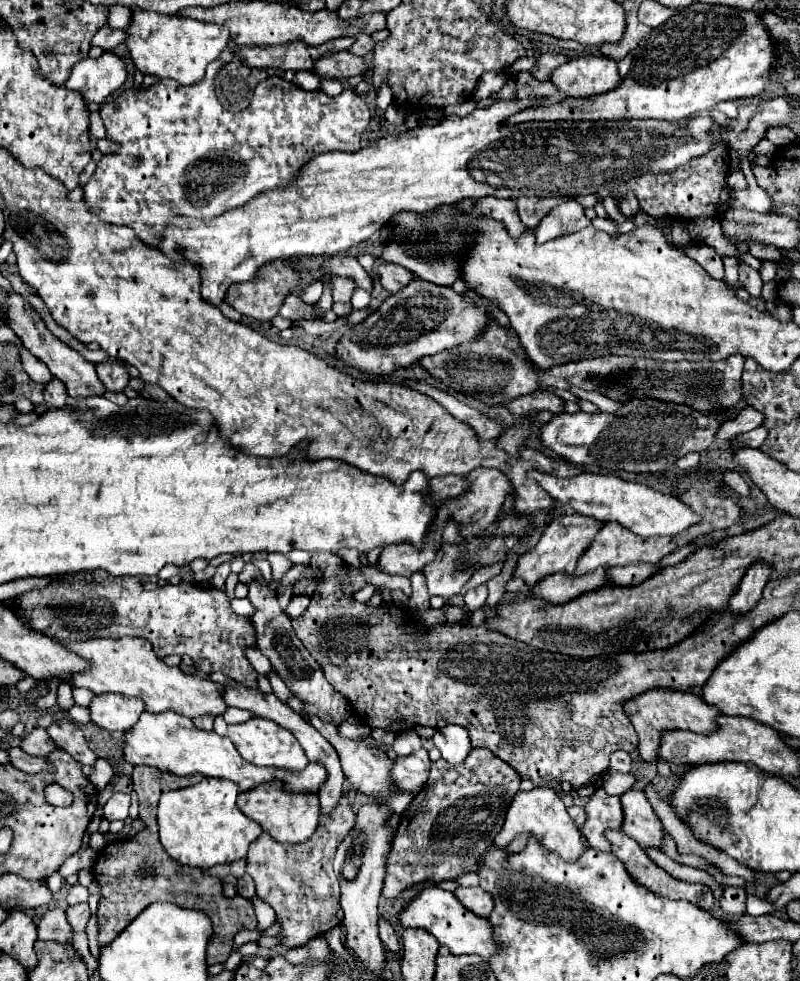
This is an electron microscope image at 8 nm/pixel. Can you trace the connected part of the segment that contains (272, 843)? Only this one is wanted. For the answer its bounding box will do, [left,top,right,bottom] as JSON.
[248,796,356,948]

